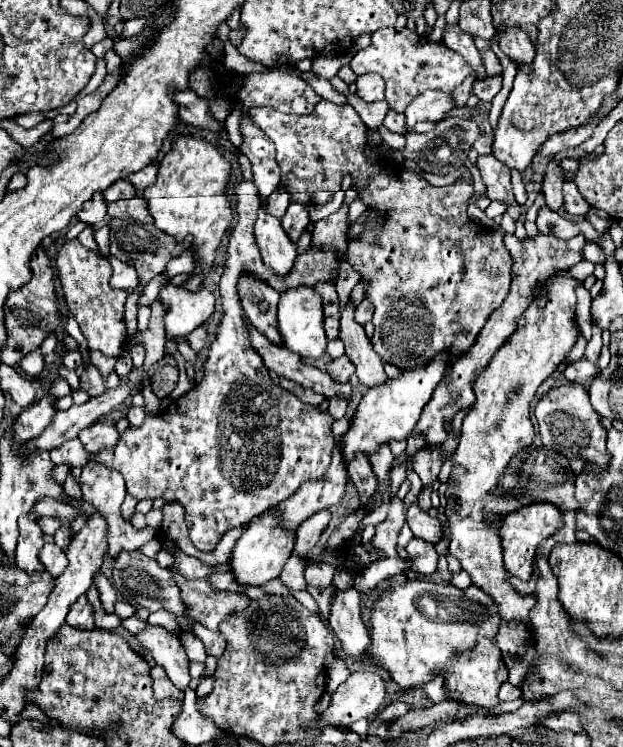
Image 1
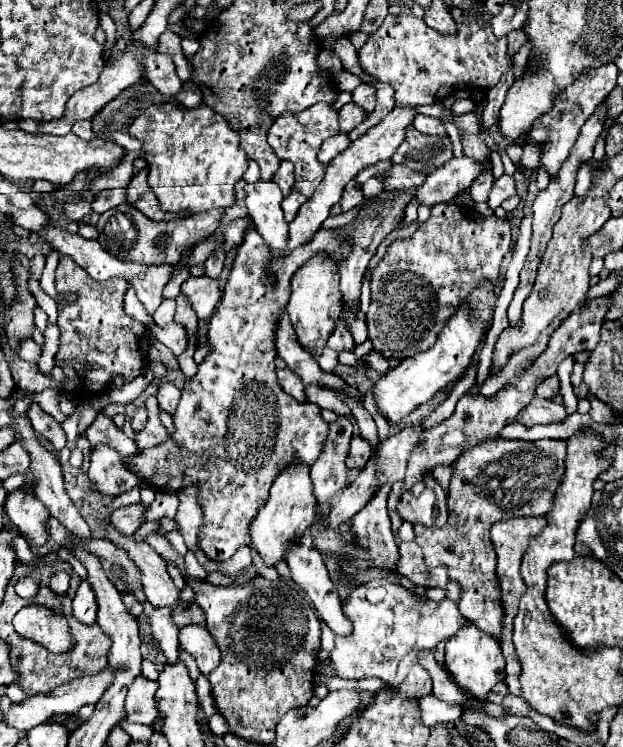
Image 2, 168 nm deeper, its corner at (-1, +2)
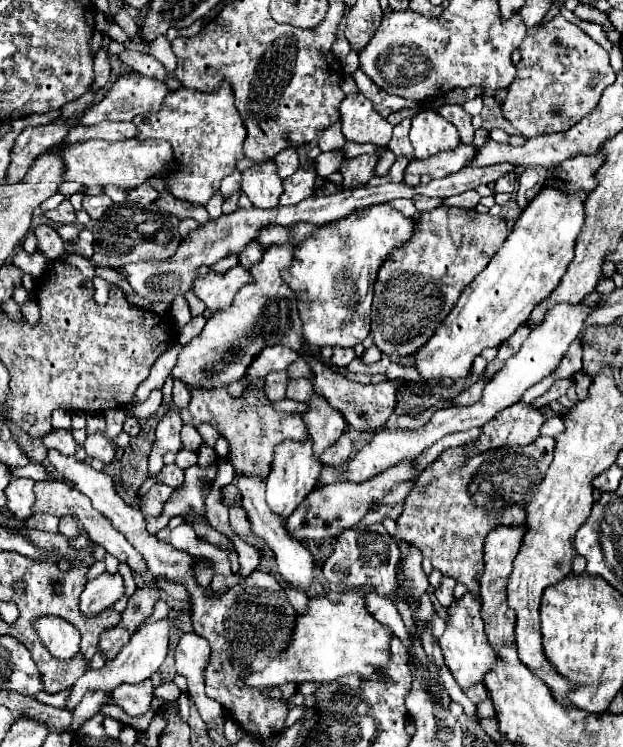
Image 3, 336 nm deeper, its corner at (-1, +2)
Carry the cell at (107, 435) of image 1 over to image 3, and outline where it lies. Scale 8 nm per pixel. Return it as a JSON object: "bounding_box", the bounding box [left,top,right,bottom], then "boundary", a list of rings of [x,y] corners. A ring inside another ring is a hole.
{"bounding_box":[86,413,106,433],"boundary":[[[88,413],[88,425],[86,425],[86,433],[106,433],[106,423],[104,423],[104,415],[98,417],[94,413]]]}

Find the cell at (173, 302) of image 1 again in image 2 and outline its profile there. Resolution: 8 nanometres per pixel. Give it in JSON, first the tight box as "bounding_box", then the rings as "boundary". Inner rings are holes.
{"bounding_box":[182,277,222,319],"boundary":[[[190,277],[182,285],[182,295],[186,295],[192,301],[192,307],[198,315],[198,319],[208,319],[216,311],[216,305],[222,297],[220,281],[212,277]]]}

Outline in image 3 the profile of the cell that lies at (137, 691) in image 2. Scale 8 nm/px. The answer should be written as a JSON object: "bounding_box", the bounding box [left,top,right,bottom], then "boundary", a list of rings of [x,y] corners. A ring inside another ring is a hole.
{"bounding_box":[112,679,154,717],"boundary":[[[150,679],[138,685],[118,685],[112,691],[112,701],[120,705],[130,717],[140,717],[148,713],[152,699],[154,699],[154,687]]]}

